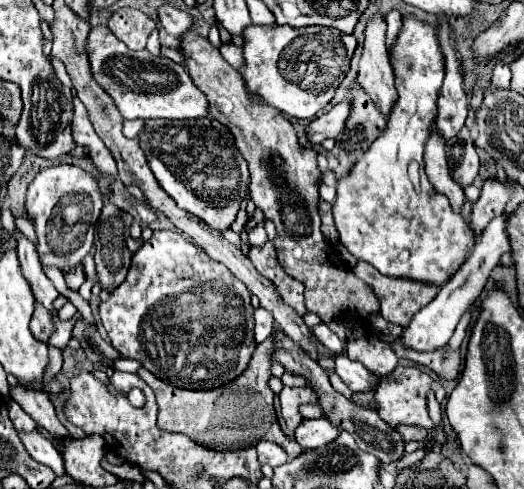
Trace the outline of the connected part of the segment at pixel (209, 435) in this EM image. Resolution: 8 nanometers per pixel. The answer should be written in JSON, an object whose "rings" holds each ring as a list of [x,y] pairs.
{"rings":[[[272,332],[264,342],[260,342],[256,348],[256,354],[252,356],[252,362],[248,364],[248,370],[240,374],[236,382],[230,382],[228,386],[220,386],[216,390],[180,390],[180,388],[168,386],[166,382],[160,382],[146,368],[140,368],[136,374],[154,390],[154,396],[156,396],[158,428],[166,432],[186,434],[194,442],[210,450],[244,450],[266,440],[284,448],[290,458],[304,454],[298,442],[288,440],[284,436],[272,406],[274,392],[270,390],[268,380],[272,378],[270,368],[274,362],[276,338],[278,336]]]}

